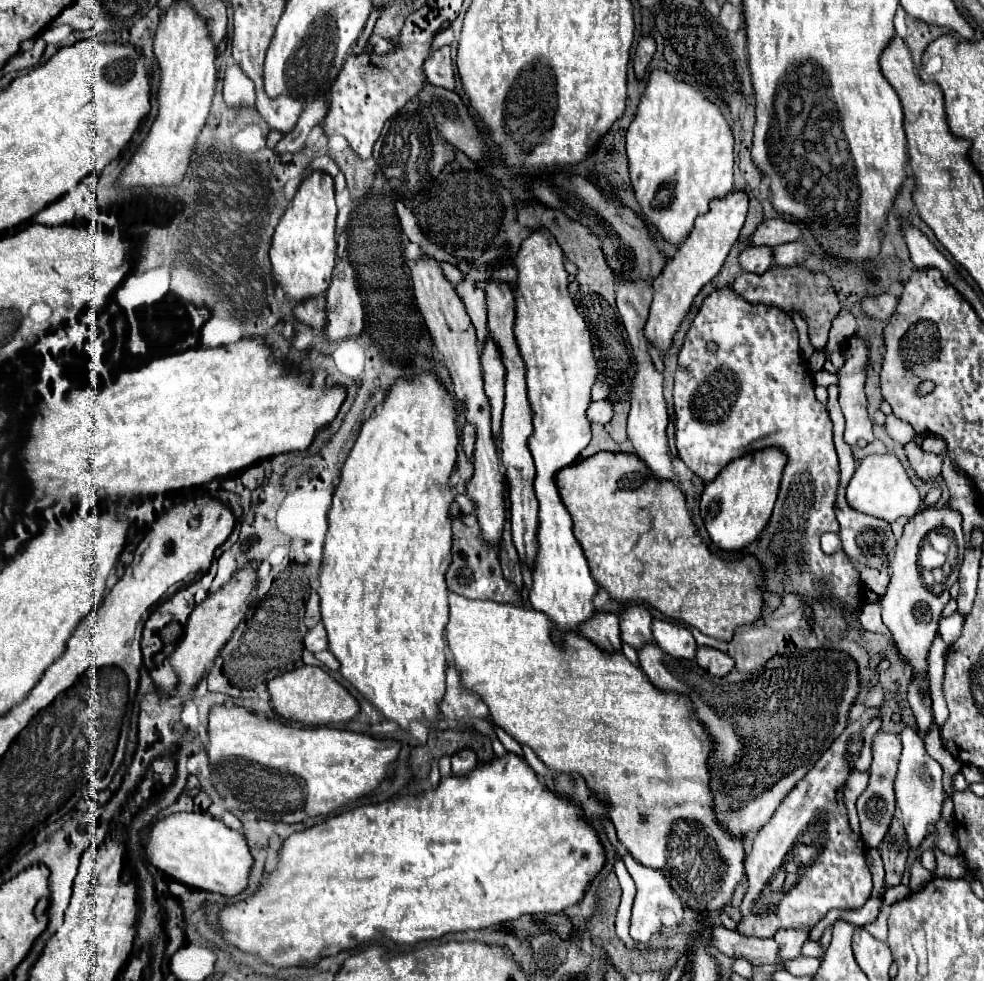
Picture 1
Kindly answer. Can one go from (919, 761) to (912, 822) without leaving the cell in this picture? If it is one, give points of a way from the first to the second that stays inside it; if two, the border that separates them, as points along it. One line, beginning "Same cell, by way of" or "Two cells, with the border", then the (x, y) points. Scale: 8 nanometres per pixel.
Same cell, by way of (916, 782)

